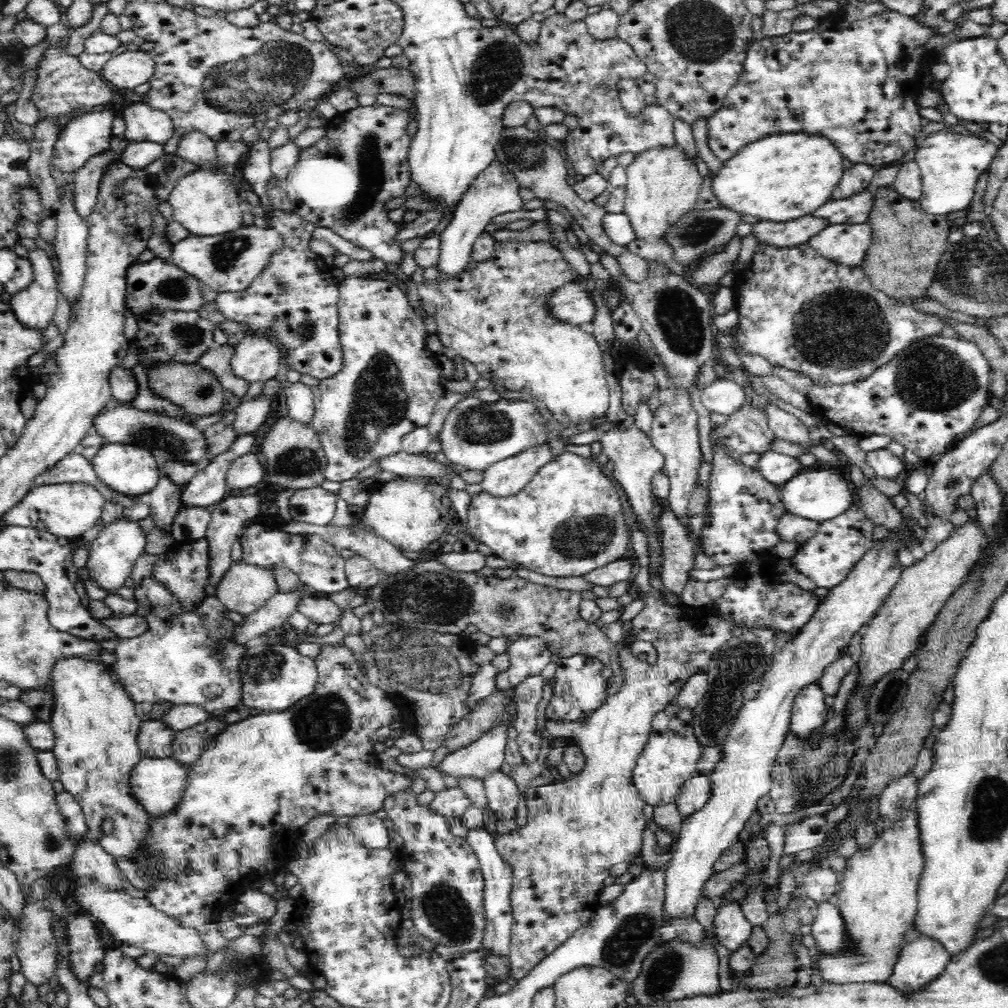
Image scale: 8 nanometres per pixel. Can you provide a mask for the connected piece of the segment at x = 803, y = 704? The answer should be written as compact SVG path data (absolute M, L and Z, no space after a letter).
M818 682L803 689L795 699L789 730L796 738L808 740L830 718L824 693Z

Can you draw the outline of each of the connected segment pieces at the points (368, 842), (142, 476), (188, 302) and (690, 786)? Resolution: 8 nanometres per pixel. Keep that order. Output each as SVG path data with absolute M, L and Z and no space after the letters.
M375 814L352 817L346 825L353 837L369 849L388 849L390 835L385 822Z
M105 444L91 460L96 476L113 492L121 496L138 497L150 492L160 478L161 466L144 447L132 444Z
M155 257L150 262L132 263L127 270L125 308L139 320L150 311L186 310L197 311L204 306L202 281L189 276L169 260Z
M698 774L684 782L675 803L679 813L685 818L693 812L700 810L711 795L711 782L709 776Z

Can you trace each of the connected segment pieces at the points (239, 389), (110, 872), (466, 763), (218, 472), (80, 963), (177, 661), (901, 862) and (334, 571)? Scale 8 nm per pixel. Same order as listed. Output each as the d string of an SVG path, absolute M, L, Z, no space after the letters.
M229 345L218 346L216 349L209 349L205 354L195 362L198 365L213 372L216 379L225 389L233 392L241 402L248 390L249 384L246 379L240 378L232 372L230 360L234 357L235 348Z
M80 840L72 862L70 872L74 874L88 874L99 882L106 883L111 890L124 891L126 878L111 854L108 854L100 845L91 840Z
M498 722L486 734L463 749L455 750L440 761L437 769L454 778L472 776L483 779L488 772L496 772L505 766L504 750L508 740L507 730L512 722Z
M252 434L240 435L228 450L217 454L209 463L201 467L198 474L181 489L181 508L184 506L202 506L219 503L229 495L225 478L231 462L239 456L249 453L256 437Z
M72 913L67 922L70 965L74 975L89 986L94 966L102 962L107 946L99 943L98 932L92 919L85 914Z
M148 576L140 582L140 589L146 592L146 598L150 601L149 613L145 617L148 630L144 635L129 639L120 638L113 651L116 654L116 661L110 666L110 669L119 676L120 683L124 684L124 691L128 692L128 695L132 696L132 701L136 703L192 704L201 706L209 716L224 719L224 714L241 702L241 660L244 659L244 652L248 646L240 645L234 639L237 625L226 618L229 612L226 606L221 604L216 596L206 596L200 606L196 606L192 612L187 612L178 598L162 589Z
M914 803L901 812L900 820L900 826L886 826L878 838L874 837L867 847L859 847L851 858L846 860L841 891L828 901L839 907L856 952L848 952L842 956L821 956L820 952L814 953L818 972L825 983L887 982L893 972L900 946L905 942L905 930L914 924L919 901L917 892L924 868L918 811Z
M259 519L254 520L247 528L241 543L243 560L247 564L271 571L276 567L286 567L298 575L306 588L319 595L329 596L350 588L345 577L345 559L339 554L338 549L318 534L288 534L281 528L274 528Z

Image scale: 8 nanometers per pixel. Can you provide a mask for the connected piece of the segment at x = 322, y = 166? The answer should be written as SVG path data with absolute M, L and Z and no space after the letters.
M375 103L372 106L359 106L347 114L339 114L327 121L326 135L310 148L302 149L298 162L285 178L286 193L292 202L293 213L306 222L316 226L331 228L338 236L352 242L360 248L370 250L375 258L382 259L404 281L406 277L399 271L403 250L396 241L399 224L388 218L391 210L386 203L402 197L408 188L408 152L411 137L408 136L408 124L413 114L394 106Z

